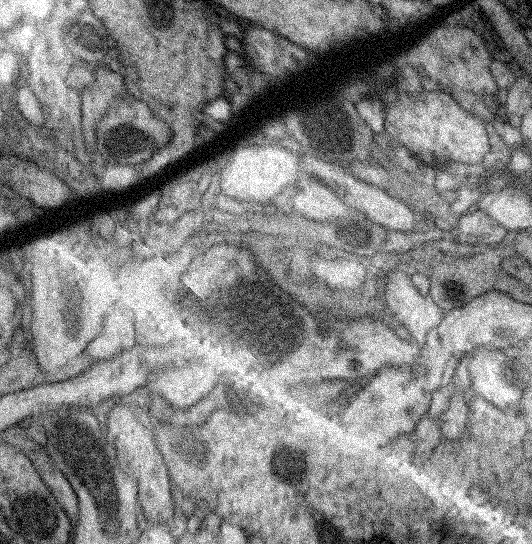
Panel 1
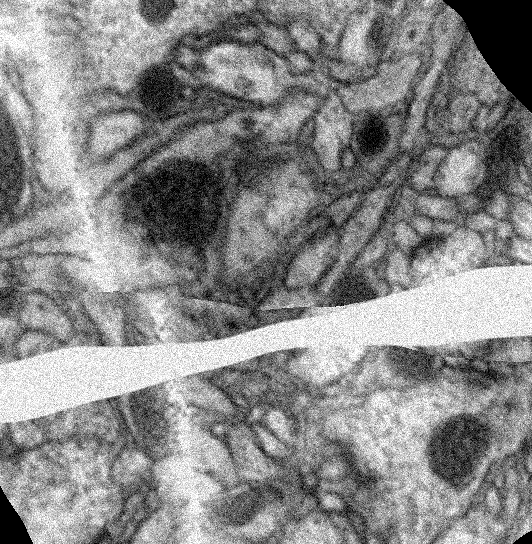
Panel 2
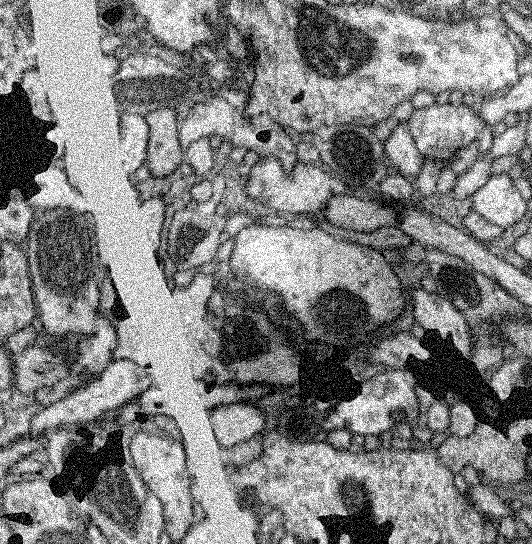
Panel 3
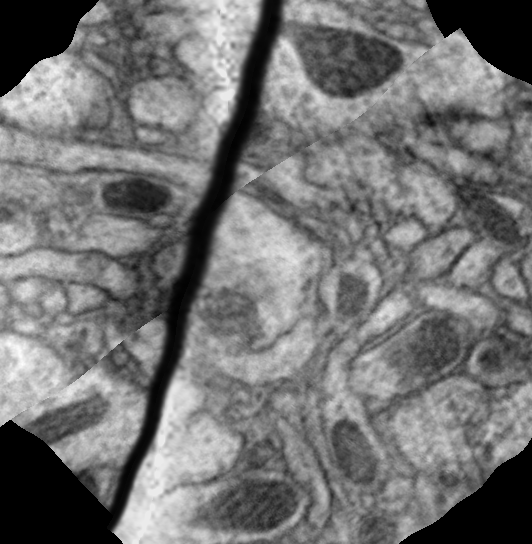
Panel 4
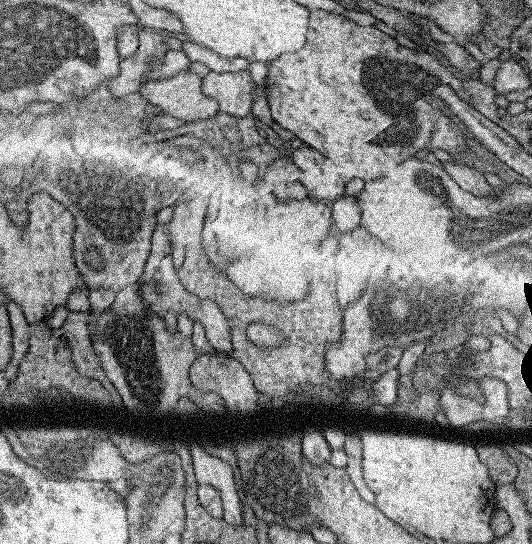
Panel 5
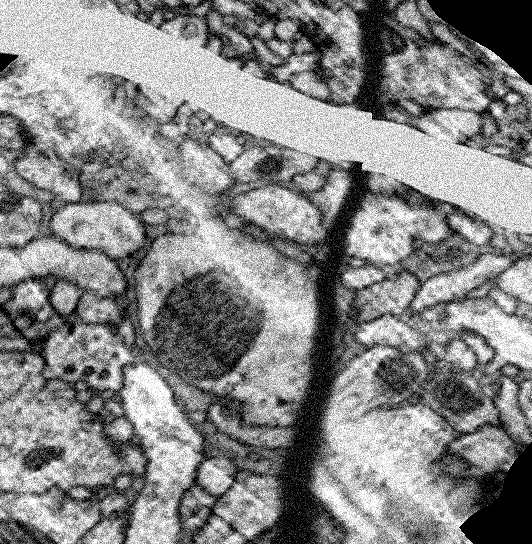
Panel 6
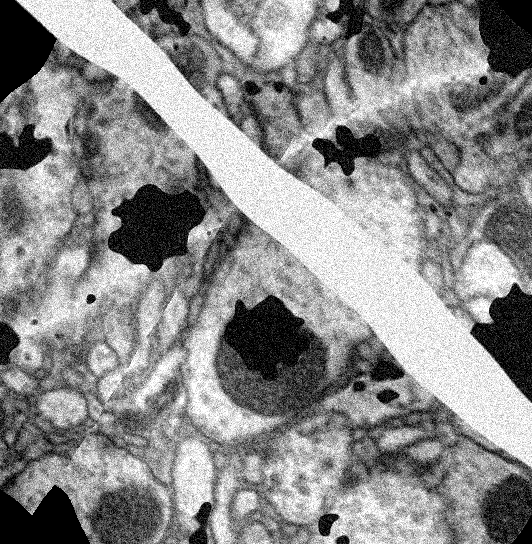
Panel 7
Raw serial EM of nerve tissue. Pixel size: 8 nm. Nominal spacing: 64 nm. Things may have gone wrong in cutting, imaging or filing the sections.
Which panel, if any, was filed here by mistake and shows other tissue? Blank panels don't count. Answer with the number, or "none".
5

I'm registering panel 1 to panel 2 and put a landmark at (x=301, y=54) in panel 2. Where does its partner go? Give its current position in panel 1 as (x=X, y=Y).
(x=445, y=407)

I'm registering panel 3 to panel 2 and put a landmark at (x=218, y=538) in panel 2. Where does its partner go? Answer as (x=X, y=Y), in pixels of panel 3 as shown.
(x=36, y=94)

